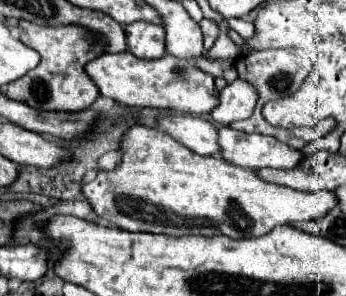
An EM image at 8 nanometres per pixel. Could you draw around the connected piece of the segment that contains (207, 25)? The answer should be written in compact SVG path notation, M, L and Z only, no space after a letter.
M204 18L200 22L200 26L202 26L202 34L204 34L204 48L210 50L212 44L214 44L214 40L216 40L216 36L218 36L218 24Z

